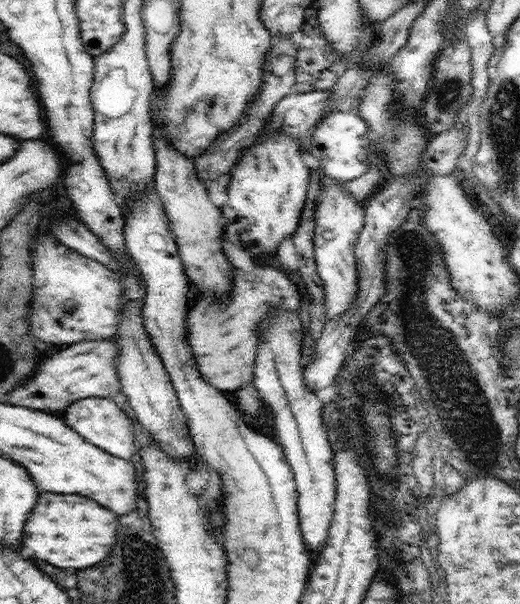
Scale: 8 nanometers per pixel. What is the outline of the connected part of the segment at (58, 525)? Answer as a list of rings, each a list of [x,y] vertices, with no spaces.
[[[45,491],[39,493],[35,511],[25,525],[25,545],[35,551],[35,557],[49,561],[55,567],[85,569],[103,561],[115,545],[119,519],[115,513],[97,505],[89,497],[65,497]]]

